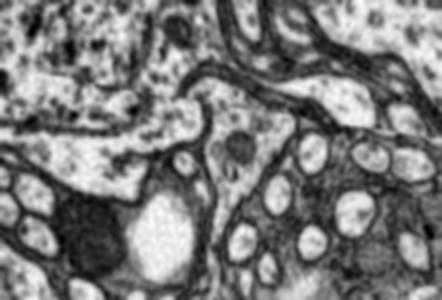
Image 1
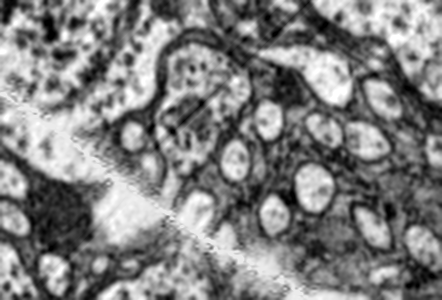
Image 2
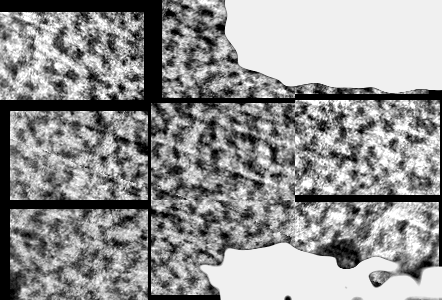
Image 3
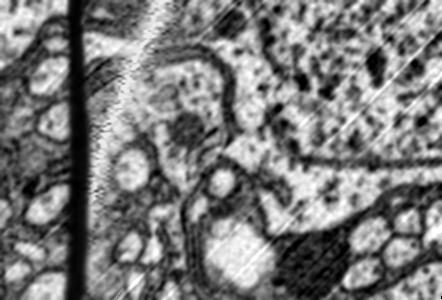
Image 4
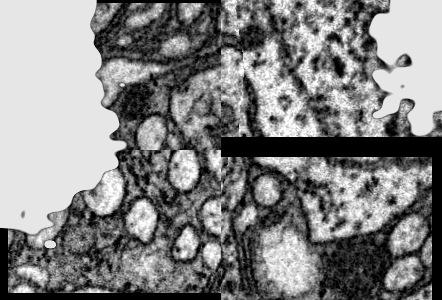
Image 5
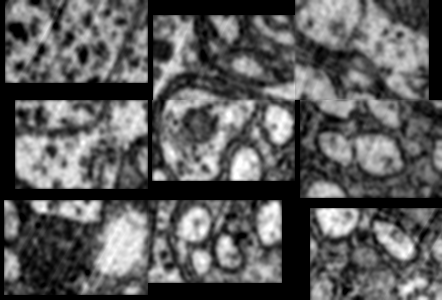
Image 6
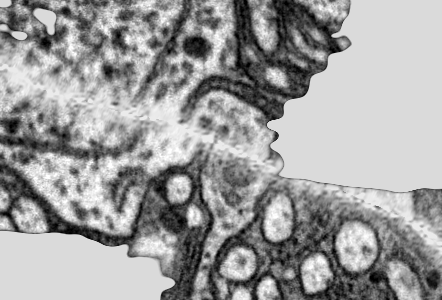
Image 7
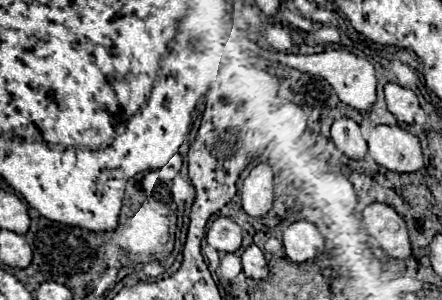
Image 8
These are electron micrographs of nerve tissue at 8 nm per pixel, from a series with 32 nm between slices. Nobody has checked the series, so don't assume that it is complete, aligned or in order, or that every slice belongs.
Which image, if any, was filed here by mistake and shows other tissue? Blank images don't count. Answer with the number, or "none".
3

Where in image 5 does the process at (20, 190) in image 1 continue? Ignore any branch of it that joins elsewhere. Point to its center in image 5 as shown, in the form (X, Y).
(408, 234)

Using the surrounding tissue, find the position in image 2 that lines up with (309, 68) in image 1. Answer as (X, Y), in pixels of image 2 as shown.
(294, 38)

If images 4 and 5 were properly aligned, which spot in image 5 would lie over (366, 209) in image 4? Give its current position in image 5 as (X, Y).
(403, 208)

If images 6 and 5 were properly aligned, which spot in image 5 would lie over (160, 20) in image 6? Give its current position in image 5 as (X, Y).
(250, 5)

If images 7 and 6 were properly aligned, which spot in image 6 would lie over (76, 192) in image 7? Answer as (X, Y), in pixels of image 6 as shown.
(56, 172)

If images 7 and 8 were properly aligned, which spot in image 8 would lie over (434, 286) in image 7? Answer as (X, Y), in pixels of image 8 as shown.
(422, 233)

